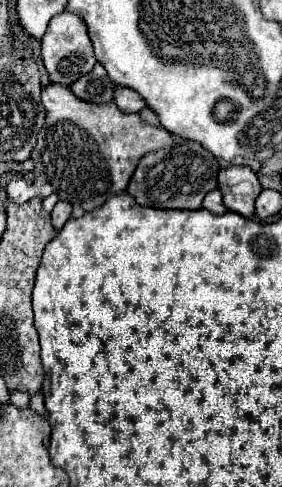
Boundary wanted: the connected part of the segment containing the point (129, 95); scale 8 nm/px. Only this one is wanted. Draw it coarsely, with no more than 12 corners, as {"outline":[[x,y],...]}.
{"outline":[[116,86],[114,104],[122,112],[140,112],[146,102],[130,88]]}

